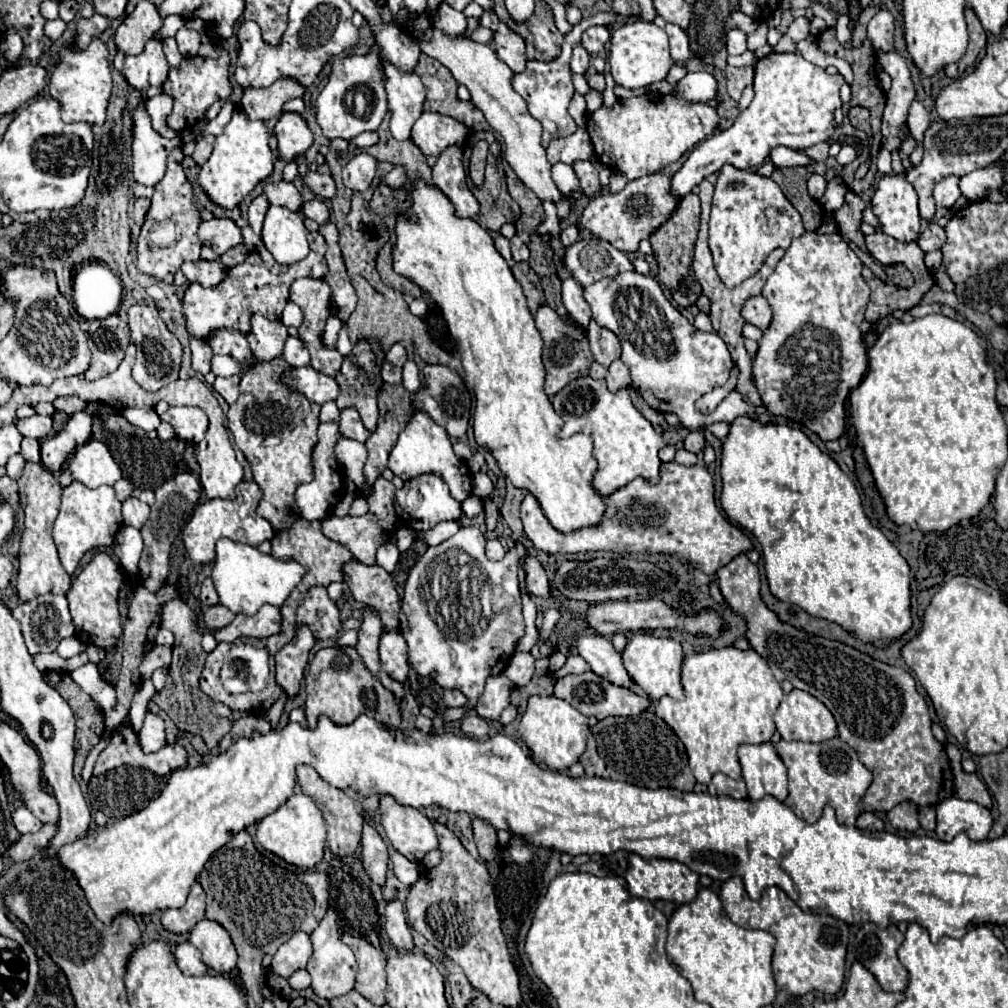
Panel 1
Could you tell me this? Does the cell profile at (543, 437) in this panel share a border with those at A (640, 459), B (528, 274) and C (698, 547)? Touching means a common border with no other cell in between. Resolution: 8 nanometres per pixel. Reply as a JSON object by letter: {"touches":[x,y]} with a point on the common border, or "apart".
{"A":{"touches":[572,435]},"B":{"touches":[522,290]},"C":{"touches":[558,529]}}

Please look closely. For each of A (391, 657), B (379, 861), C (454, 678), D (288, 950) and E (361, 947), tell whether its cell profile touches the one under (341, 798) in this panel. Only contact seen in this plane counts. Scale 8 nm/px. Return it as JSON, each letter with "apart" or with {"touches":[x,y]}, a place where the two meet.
{"A":"apart","B":{"touches":[361,832]},"C":"apart","D":"apart","E":"apart"}

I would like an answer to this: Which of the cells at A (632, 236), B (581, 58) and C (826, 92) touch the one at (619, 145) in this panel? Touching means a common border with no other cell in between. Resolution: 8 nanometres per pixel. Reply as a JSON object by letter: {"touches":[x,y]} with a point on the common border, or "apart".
{"A":{"touches":[644,175]},"B":"apart","C":{"touches":[701,140]}}

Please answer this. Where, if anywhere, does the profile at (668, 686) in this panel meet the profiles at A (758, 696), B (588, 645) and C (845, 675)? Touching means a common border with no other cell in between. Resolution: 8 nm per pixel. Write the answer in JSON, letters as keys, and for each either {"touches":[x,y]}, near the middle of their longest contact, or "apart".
{"A":{"touches":[681,685]},"B":{"touches":[626,669]},"C":"apart"}

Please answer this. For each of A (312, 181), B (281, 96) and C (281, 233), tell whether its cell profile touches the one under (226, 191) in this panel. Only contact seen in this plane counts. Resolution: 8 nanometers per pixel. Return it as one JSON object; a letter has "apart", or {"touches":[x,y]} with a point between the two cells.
{"A":"apart","B":{"touches":[249,117]},"C":"apart"}

